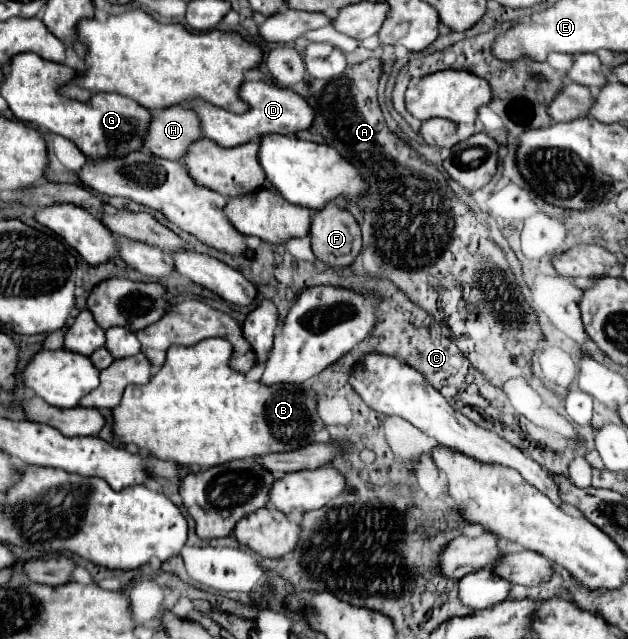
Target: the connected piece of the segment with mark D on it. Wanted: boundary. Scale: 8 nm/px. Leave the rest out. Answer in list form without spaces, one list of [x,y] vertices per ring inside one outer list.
[[[244,82],[240,96],[244,102],[250,104],[250,110],[244,114],[232,114],[232,112],[226,112],[224,108],[208,106],[202,100],[186,104],[186,108],[192,108],[200,116],[202,134],[206,138],[214,140],[220,146],[228,146],[228,148],[246,144],[250,140],[256,140],[258,136],[266,136],[266,134],[294,136],[300,130],[310,130],[310,126],[314,122],[314,110],[308,106],[308,102],[300,94],[296,94],[288,88],[272,86],[266,82]]]

